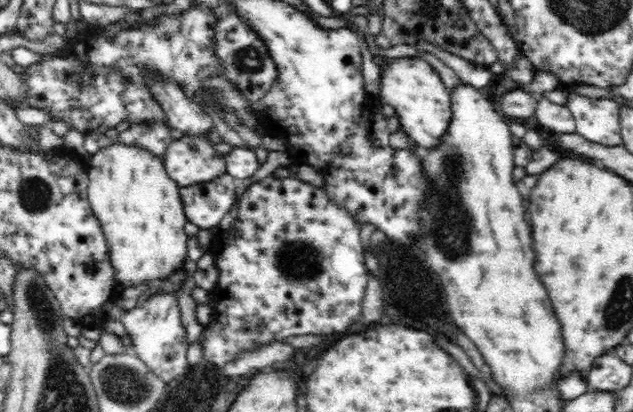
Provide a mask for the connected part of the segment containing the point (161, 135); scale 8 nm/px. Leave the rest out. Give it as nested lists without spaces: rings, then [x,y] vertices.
[[[150,119],[139,120],[130,127],[117,134],[117,139],[123,144],[139,144],[153,154],[163,155],[169,143],[174,142],[171,137],[170,123],[156,122],[151,124]]]

